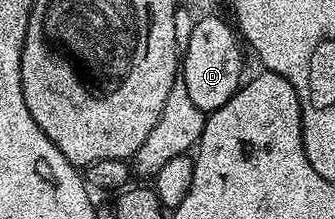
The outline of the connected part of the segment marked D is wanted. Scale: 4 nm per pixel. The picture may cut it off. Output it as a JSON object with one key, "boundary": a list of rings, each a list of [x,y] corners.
{"boundary":[[[217,16],[200,17],[196,23],[197,32],[190,30],[189,44],[183,49],[179,76],[185,83],[191,102],[195,102],[199,110],[208,114],[214,112],[219,106],[223,106],[223,102],[233,97],[243,83],[243,75],[241,76],[242,41],[231,24],[231,29],[229,29],[228,22],[220,20]]]}

